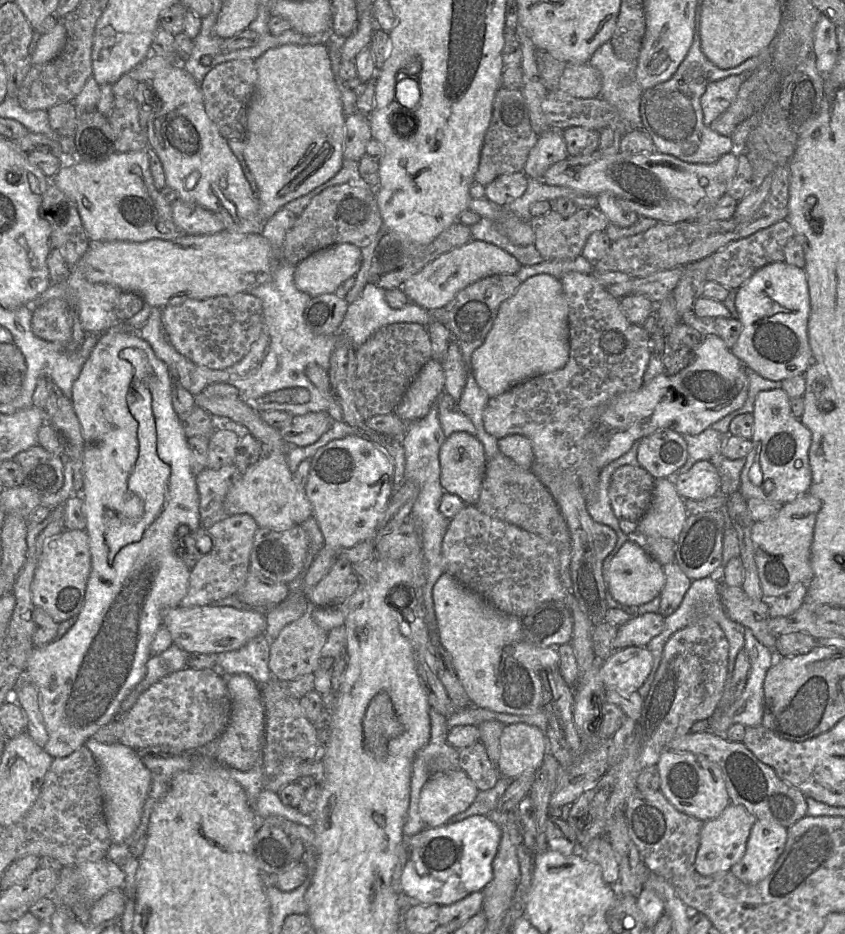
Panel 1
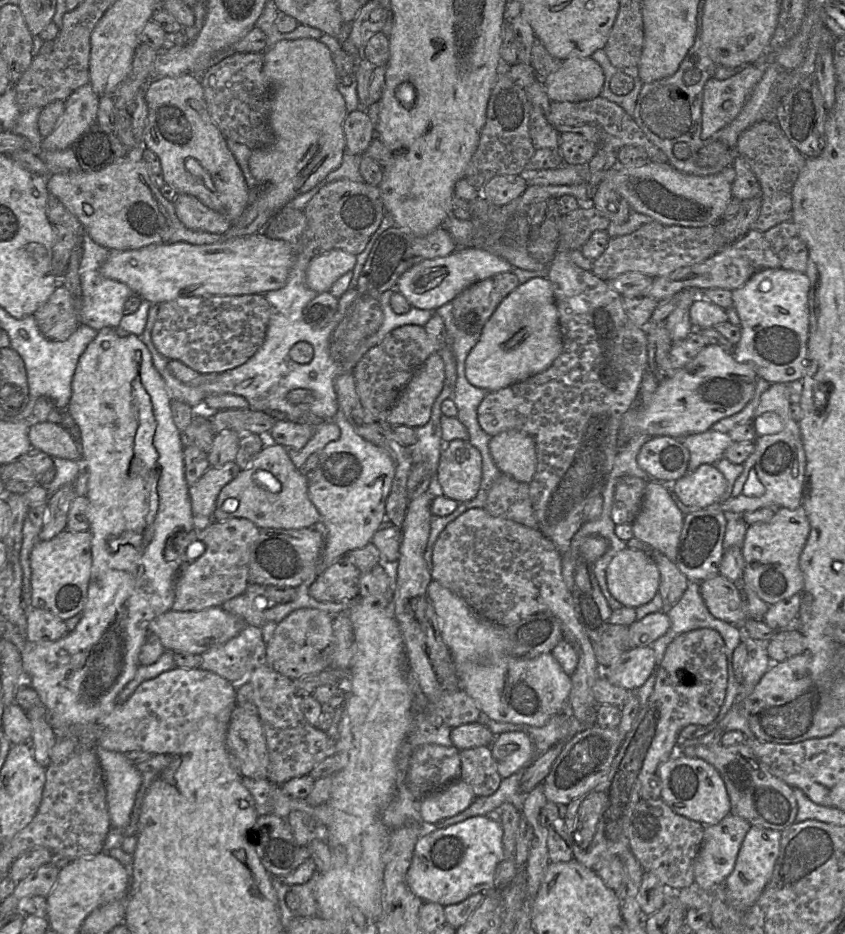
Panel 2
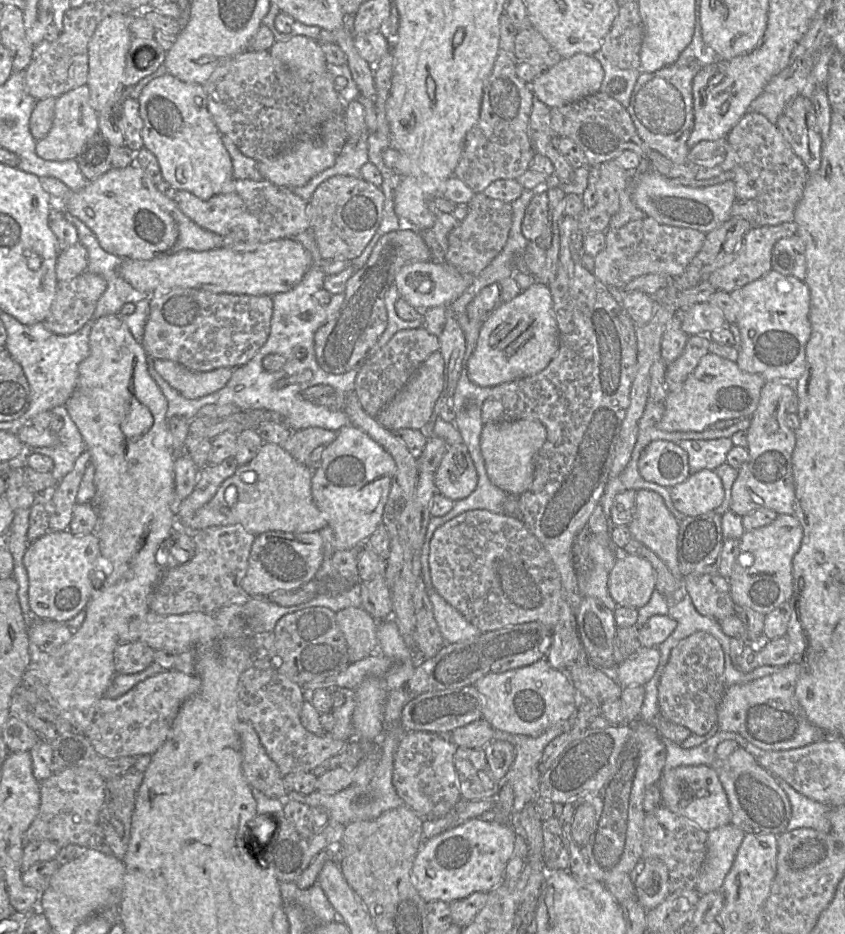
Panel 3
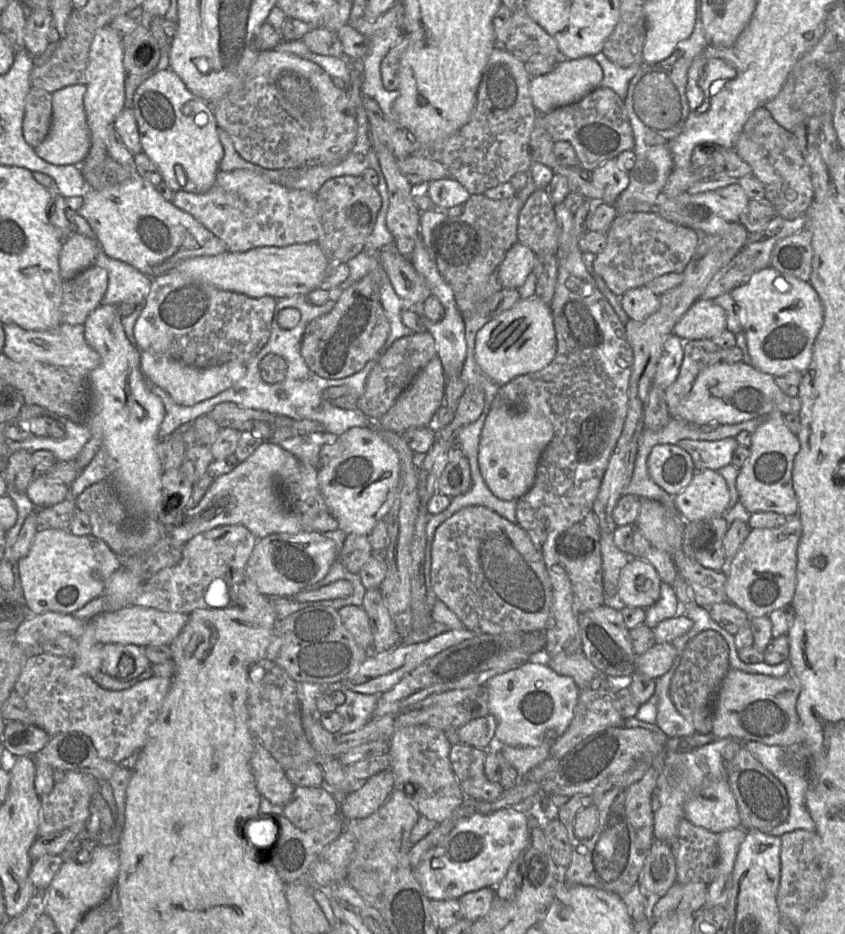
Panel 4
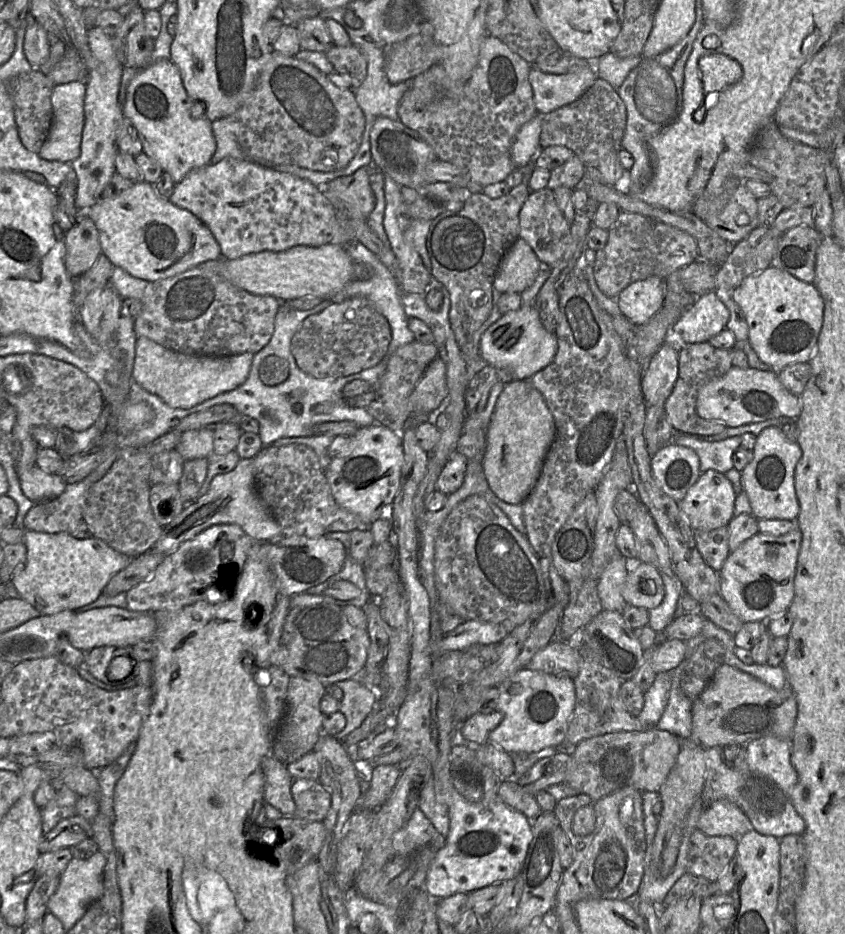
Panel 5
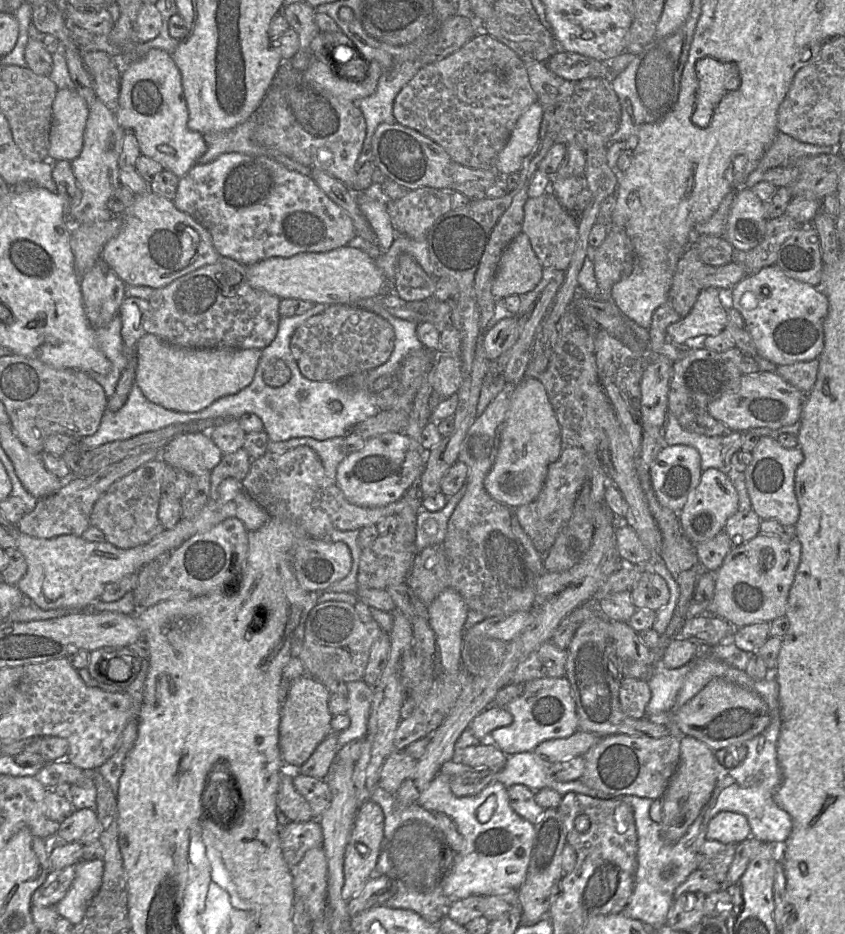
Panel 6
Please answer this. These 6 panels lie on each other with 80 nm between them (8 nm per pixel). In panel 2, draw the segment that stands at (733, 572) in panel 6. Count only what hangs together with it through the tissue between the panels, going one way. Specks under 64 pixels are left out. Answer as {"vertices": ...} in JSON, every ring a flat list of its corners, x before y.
{"vertices":[[802,506,794,510,778,508,770,521,756,522,747,527,740,547,744,570,739,585,750,587,768,605,802,593,804,577,799,558,809,533,809,520]]}

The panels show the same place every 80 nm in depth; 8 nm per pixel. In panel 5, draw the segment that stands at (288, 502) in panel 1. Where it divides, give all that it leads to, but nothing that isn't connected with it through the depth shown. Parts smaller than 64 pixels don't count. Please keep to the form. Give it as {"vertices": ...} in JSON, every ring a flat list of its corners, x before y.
{"vertices":[[254,458,240,459,231,472,215,476,208,492,194,502,186,504,184,510,163,528,160,538,152,549,169,554,183,542,194,538,210,526,218,524,239,525,254,541,269,542,283,537,282,528,256,491,253,460]]}

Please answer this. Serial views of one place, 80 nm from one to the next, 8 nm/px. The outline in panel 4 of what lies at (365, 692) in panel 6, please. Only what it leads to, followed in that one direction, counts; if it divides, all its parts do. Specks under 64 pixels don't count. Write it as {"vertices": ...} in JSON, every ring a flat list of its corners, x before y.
{"vertices":[[341,681,331,683,327,691,339,690,345,695,345,702,336,707,343,719,343,725,336,735,344,735,359,730,368,723,381,694,363,694,347,688]]}

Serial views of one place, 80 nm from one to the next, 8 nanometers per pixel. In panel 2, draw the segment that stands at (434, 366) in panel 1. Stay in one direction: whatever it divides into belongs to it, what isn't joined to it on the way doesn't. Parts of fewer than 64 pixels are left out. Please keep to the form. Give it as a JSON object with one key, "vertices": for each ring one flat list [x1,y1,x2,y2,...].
{"vertices":[[439,353,431,354,415,371,383,421,390,426,417,428,425,425,432,405,445,381,444,362]]}

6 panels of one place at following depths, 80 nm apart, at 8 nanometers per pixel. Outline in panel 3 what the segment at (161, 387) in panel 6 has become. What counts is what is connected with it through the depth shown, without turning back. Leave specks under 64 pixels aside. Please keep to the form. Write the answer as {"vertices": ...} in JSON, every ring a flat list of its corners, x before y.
{"vertices":[[154,359,153,367,172,388,188,399,197,399,219,391,227,384,234,369,222,367,196,372,164,359]]}

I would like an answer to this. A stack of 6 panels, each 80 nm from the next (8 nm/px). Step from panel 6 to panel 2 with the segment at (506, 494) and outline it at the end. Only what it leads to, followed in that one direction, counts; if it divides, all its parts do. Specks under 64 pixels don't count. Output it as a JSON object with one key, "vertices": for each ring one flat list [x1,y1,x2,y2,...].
{"vertices":[[510,430,490,438,489,450,500,473,518,482,529,483,536,467,534,439,521,431]]}

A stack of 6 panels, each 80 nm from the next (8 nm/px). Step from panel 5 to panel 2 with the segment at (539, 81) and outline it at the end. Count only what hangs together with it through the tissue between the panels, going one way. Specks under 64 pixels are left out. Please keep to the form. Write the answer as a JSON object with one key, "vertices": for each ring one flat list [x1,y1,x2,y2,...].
{"vertices":[[573,57,563,60,561,67,547,76,544,83,550,101,584,101,600,95,604,73,591,57]]}

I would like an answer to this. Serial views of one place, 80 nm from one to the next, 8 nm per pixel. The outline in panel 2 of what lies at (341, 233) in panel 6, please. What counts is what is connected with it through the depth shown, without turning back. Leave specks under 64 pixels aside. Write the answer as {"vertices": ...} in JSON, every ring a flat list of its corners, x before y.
{"vertices":[[178,193,173,205,178,219,187,228,223,234,233,225,224,215,208,208,192,195]]}

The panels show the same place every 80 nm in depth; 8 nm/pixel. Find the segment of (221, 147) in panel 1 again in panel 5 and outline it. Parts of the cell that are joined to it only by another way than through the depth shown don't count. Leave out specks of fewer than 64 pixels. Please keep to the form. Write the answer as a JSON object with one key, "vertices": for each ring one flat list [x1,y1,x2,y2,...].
{"vertices":[[171,59,137,72,128,85,122,112,136,129,142,152,167,172,175,184,190,171,210,163,216,150,212,122,204,115,204,105,188,96,180,71]]}

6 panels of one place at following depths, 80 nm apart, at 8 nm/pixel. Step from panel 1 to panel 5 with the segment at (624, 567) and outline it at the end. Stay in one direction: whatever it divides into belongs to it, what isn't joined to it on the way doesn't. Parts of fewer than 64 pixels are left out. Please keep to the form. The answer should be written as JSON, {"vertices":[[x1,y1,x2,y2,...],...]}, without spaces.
{"vertices":[[636,559,630,560,632,565,626,577,622,589,622,595,627,604,637,607,643,607,648,610,657,607,665,595,665,587,662,581,660,571,653,565]]}

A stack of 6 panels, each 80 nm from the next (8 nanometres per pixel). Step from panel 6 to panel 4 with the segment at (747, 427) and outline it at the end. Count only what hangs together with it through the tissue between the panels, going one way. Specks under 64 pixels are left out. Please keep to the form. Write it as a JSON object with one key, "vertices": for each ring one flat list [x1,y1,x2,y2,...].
{"vertices":[[722,361,703,369,698,374,689,394,680,403,677,416,692,426,712,422,725,425,766,417,774,410,779,410,786,415,799,413,800,409,799,397,784,394,775,383,774,376,757,370,744,361,737,363]]}

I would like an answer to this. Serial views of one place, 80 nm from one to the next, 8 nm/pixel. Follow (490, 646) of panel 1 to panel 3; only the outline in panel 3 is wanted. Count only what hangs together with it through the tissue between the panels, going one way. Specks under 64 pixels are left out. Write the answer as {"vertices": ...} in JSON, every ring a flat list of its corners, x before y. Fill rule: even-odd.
{"vertices":[[436,590,428,592,428,596,433,606,434,618,446,644,475,639,482,633,443,599],[546,658,502,673,488,673,473,686,482,696,482,717,494,730,537,737,547,728,571,719,578,708,578,692,567,672,553,668]]}

